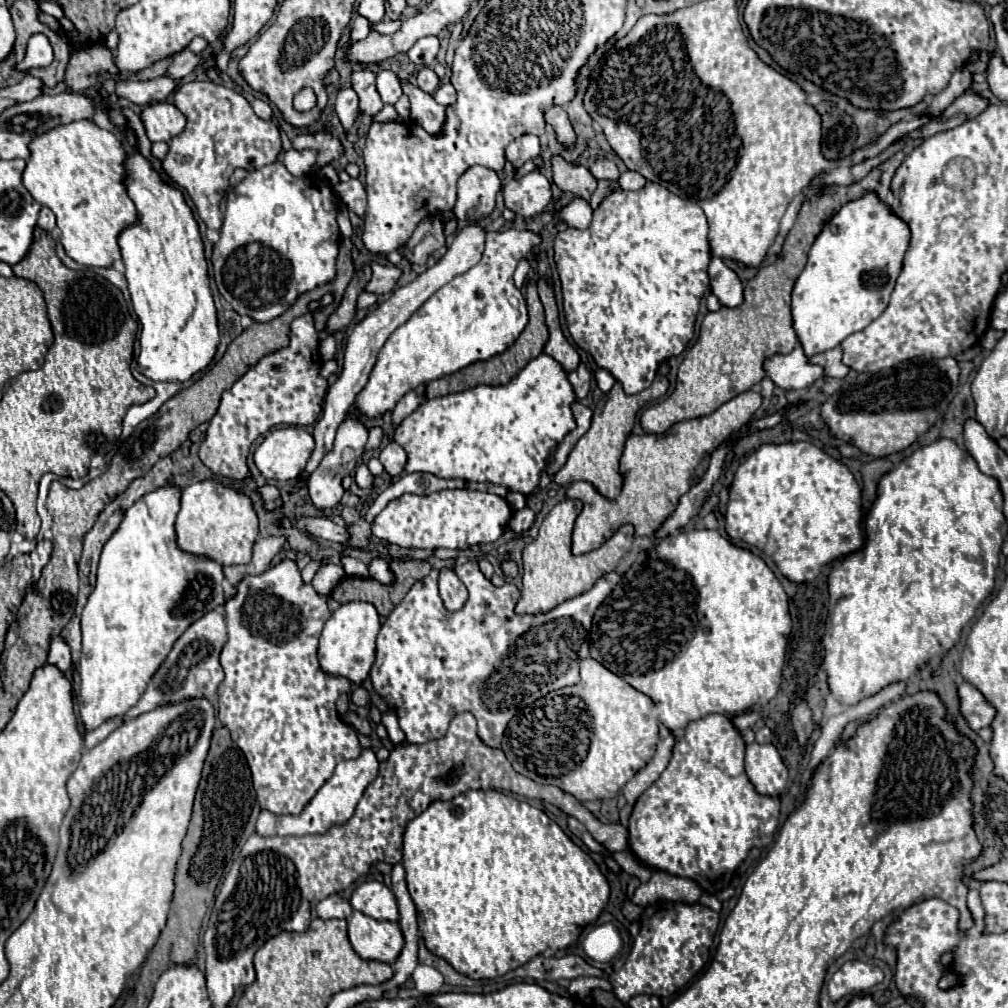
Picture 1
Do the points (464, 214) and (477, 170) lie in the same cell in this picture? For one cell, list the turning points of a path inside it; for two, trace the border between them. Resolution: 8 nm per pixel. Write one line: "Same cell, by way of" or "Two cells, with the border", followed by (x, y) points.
Same cell, by way of (465, 186)

